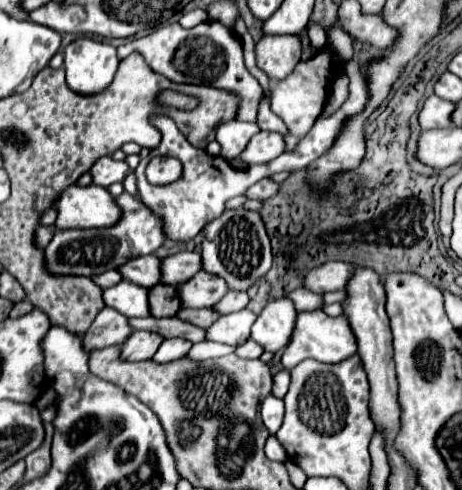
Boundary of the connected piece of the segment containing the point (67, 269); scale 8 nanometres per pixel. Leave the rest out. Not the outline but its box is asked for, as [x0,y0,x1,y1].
[46,193,166,275]

